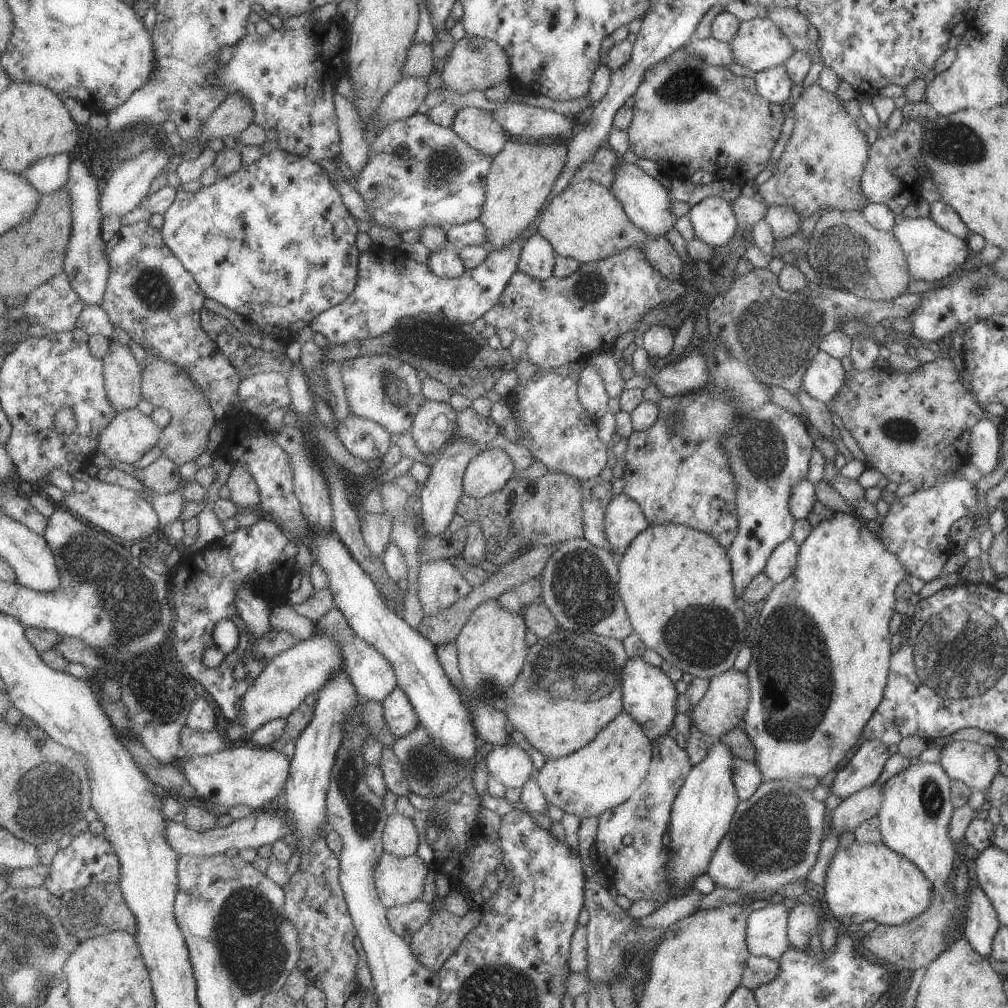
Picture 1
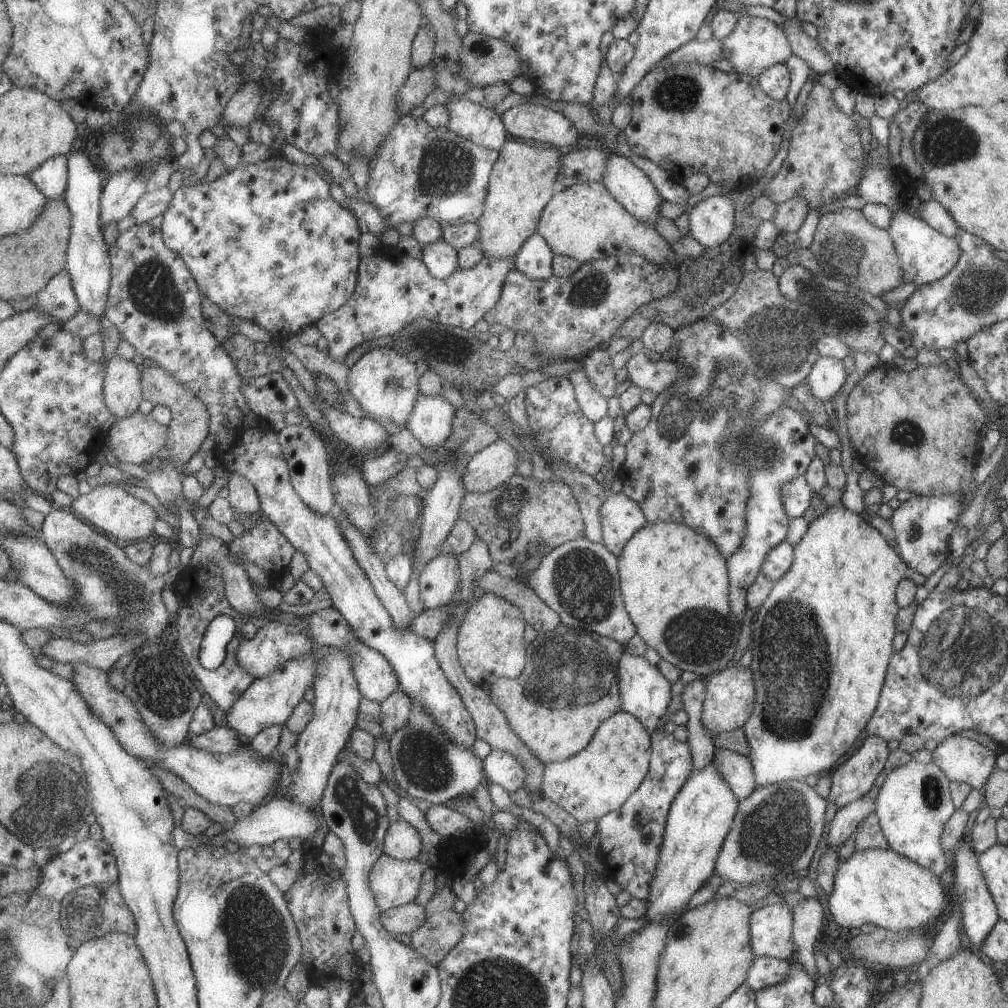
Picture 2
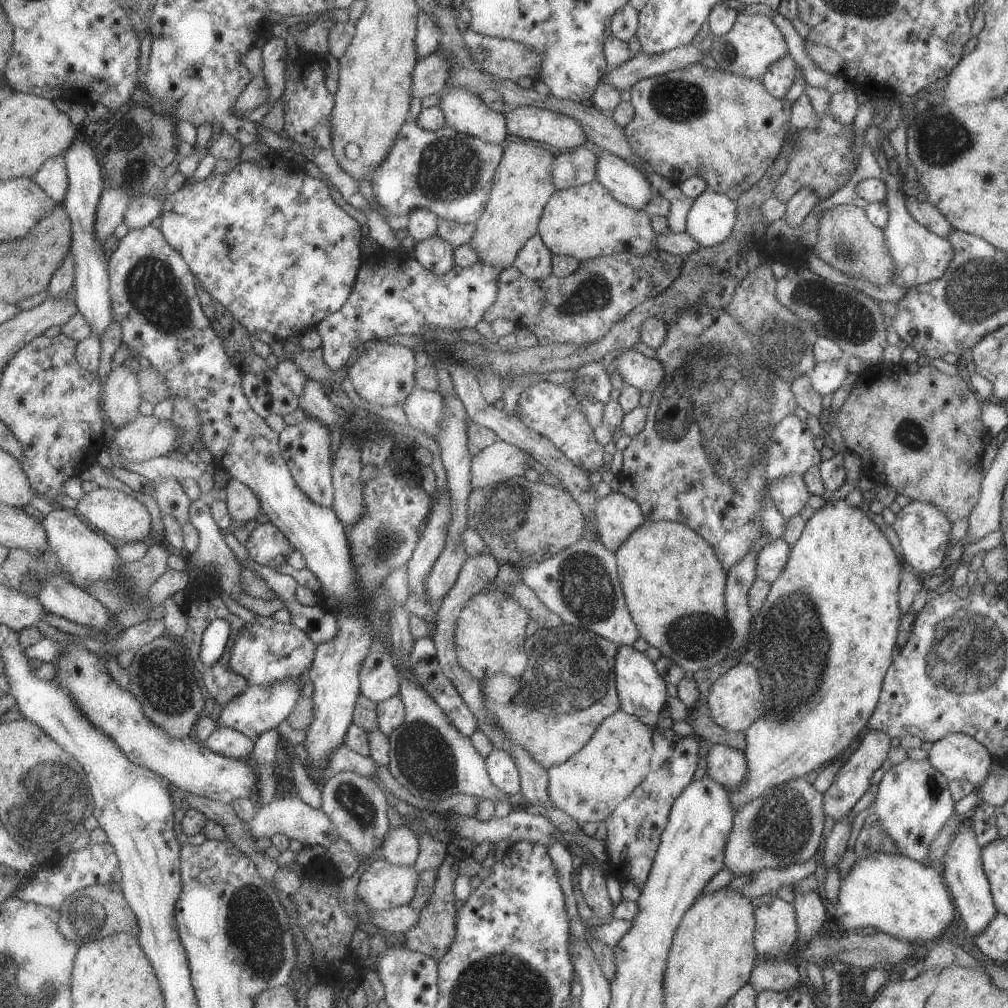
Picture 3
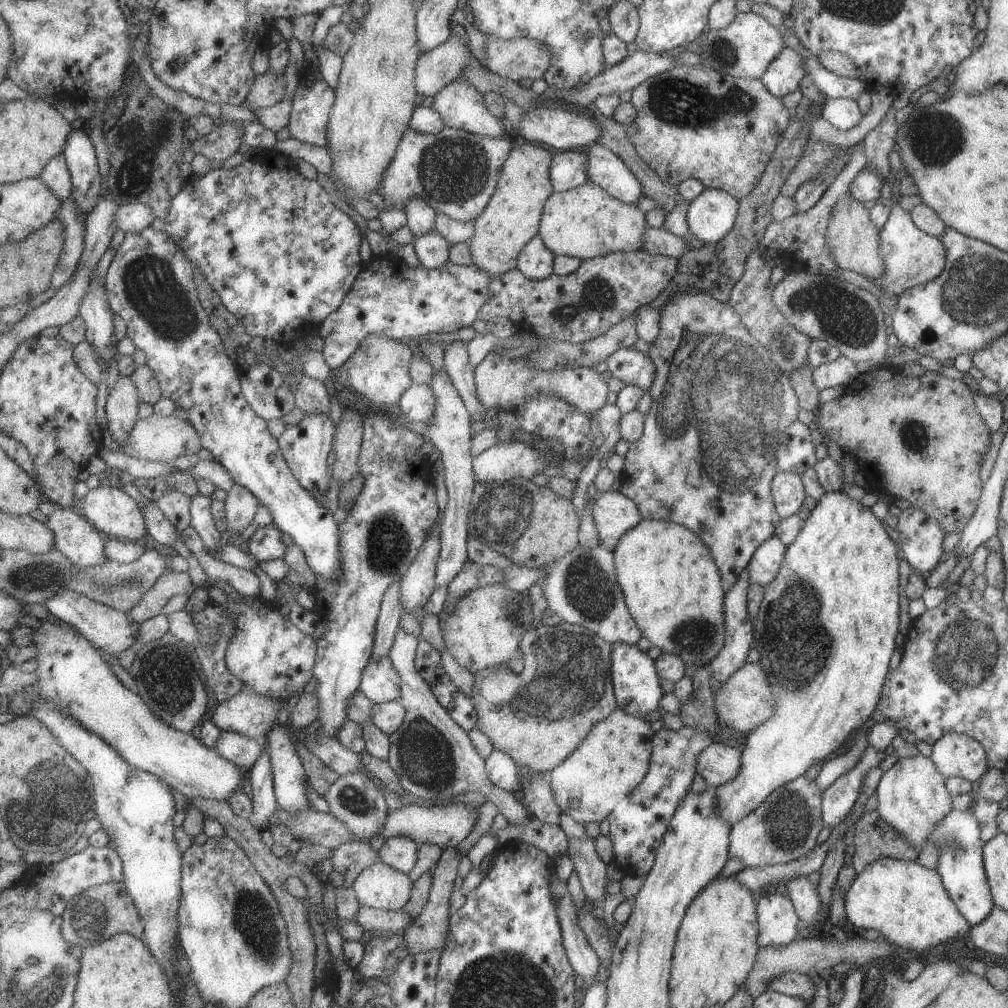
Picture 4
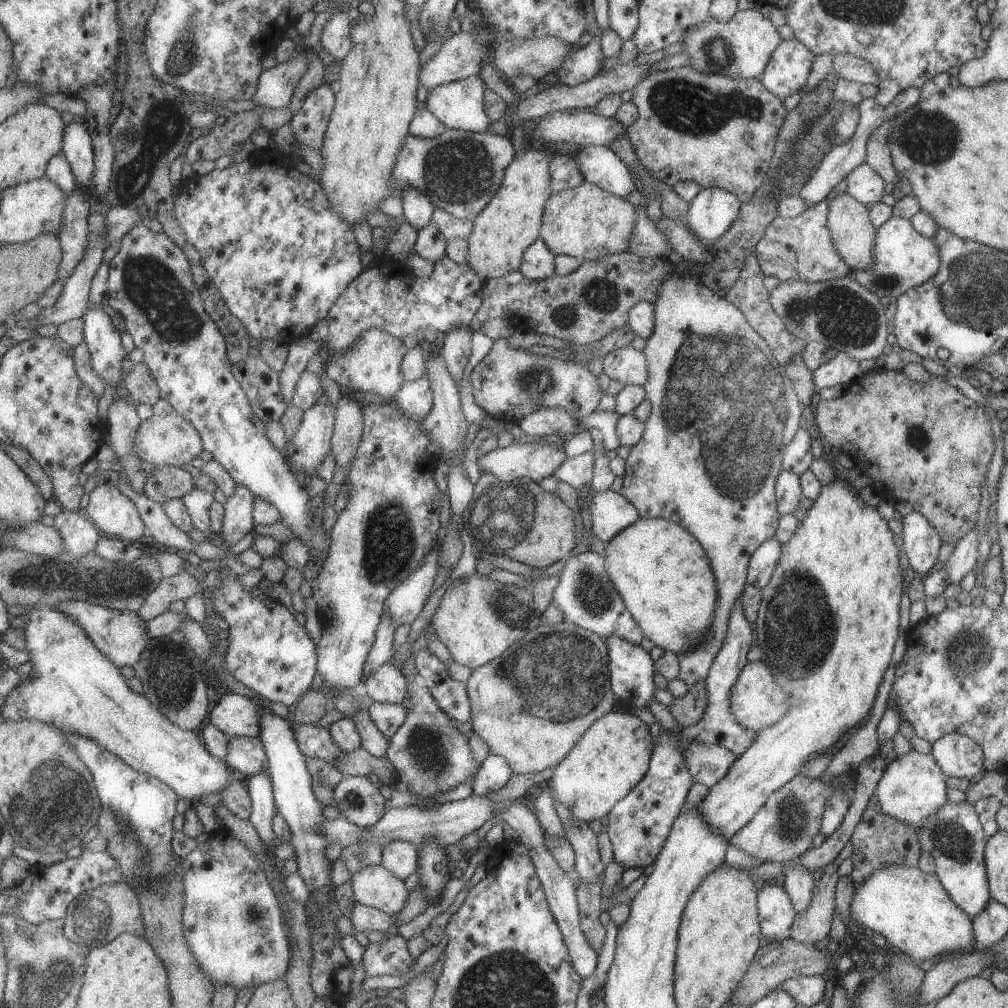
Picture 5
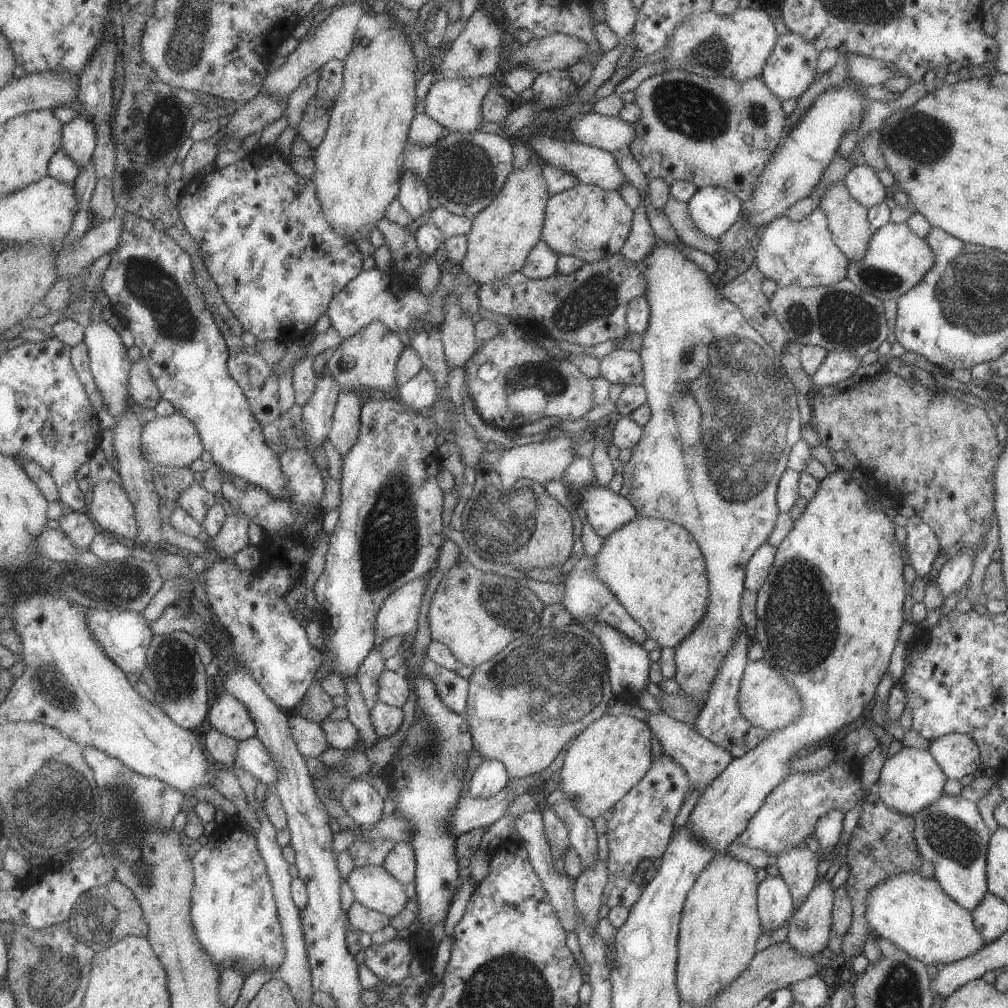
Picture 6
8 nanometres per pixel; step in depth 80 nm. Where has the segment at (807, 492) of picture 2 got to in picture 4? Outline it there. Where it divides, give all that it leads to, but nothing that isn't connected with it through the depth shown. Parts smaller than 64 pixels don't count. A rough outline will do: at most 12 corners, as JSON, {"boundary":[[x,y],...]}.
{"boundary":[[775,473],[770,493],[780,519],[806,497],[800,475]]}

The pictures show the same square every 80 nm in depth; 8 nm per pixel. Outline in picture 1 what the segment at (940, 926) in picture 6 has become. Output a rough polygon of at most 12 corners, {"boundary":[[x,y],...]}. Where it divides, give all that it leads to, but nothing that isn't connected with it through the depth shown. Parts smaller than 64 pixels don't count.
{"boundary":[[883,842],[831,858],[822,904],[833,922],[901,926],[933,885]]}

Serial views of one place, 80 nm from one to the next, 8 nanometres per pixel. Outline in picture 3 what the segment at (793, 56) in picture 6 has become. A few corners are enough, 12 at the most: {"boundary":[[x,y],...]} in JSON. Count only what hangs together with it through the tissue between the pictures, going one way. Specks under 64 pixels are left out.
{"boundary":[[791,55],[772,62],[761,84],[772,97],[783,99],[798,66]]}

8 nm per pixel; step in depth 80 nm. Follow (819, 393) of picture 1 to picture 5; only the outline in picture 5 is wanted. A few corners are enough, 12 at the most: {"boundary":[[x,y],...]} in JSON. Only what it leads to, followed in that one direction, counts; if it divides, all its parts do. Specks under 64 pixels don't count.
{"boundary":[[836,351],[811,371],[817,390],[850,383],[859,363]]}

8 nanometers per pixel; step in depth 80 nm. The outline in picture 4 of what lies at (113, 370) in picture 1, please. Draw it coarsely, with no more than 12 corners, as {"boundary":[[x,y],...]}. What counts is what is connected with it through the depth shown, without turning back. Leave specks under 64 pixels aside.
{"boundary":[[121,376],[107,397],[107,428],[123,444],[139,420],[140,393]]}

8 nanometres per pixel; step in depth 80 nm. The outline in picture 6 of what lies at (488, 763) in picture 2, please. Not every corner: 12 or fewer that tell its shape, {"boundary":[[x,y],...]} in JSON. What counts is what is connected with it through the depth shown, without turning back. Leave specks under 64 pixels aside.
{"boundary":[[485,760],[474,769],[467,796],[486,799],[510,778],[503,765]]}

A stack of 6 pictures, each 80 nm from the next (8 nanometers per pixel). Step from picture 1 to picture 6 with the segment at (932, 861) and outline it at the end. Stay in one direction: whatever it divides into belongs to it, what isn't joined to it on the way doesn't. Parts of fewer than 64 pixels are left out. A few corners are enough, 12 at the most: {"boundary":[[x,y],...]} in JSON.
{"boundary":[[927,749],[885,759],[875,792],[913,816],[943,793],[946,776]]}

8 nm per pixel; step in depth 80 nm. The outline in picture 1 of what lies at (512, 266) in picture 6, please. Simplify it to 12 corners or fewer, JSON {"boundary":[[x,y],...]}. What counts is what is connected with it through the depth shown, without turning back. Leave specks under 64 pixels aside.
{"boundary":[[510,142],[478,221],[491,250],[524,238],[566,161],[565,142]]}

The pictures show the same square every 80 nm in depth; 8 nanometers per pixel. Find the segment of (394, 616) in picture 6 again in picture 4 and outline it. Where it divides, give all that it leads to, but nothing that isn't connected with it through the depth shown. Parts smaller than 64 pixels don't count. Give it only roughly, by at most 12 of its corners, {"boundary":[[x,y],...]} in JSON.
{"boundary":[[428,537],[400,585],[403,614],[425,608],[436,588],[442,540]]}

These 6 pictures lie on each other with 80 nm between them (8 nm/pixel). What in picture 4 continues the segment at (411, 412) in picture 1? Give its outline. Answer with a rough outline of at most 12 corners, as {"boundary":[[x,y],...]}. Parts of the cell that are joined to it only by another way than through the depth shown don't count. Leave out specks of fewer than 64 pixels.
{"boundary":[[371,335],[338,369],[375,407],[397,405],[413,384],[414,352]]}

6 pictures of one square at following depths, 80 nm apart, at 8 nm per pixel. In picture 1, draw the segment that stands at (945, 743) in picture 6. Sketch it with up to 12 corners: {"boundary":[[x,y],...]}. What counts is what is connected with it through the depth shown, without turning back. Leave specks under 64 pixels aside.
{"boundary":[[973,741],[940,746],[950,779],[985,792],[1000,759]]}

